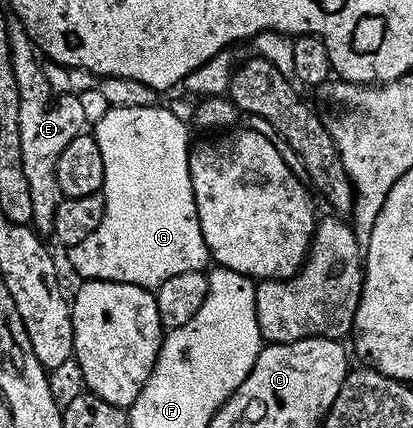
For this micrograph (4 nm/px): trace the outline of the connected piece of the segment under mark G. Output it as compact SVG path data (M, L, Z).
M157 105L153 107L117 107L111 108L103 120L99 121L93 130L93 136L97 140L98 148L103 153L105 160L106 178L103 181L101 194L105 198L106 212L101 226L97 228L83 244L70 249L69 260L74 270L84 281L100 281L127 283L130 286L141 287L143 289L157 290L167 279L181 276L181 274L197 273L206 271L207 264L212 261L211 251L205 244L204 233L201 230L199 213L197 212L195 193L193 192L191 176L191 143L189 144L188 123L179 120L175 113L168 107Z

